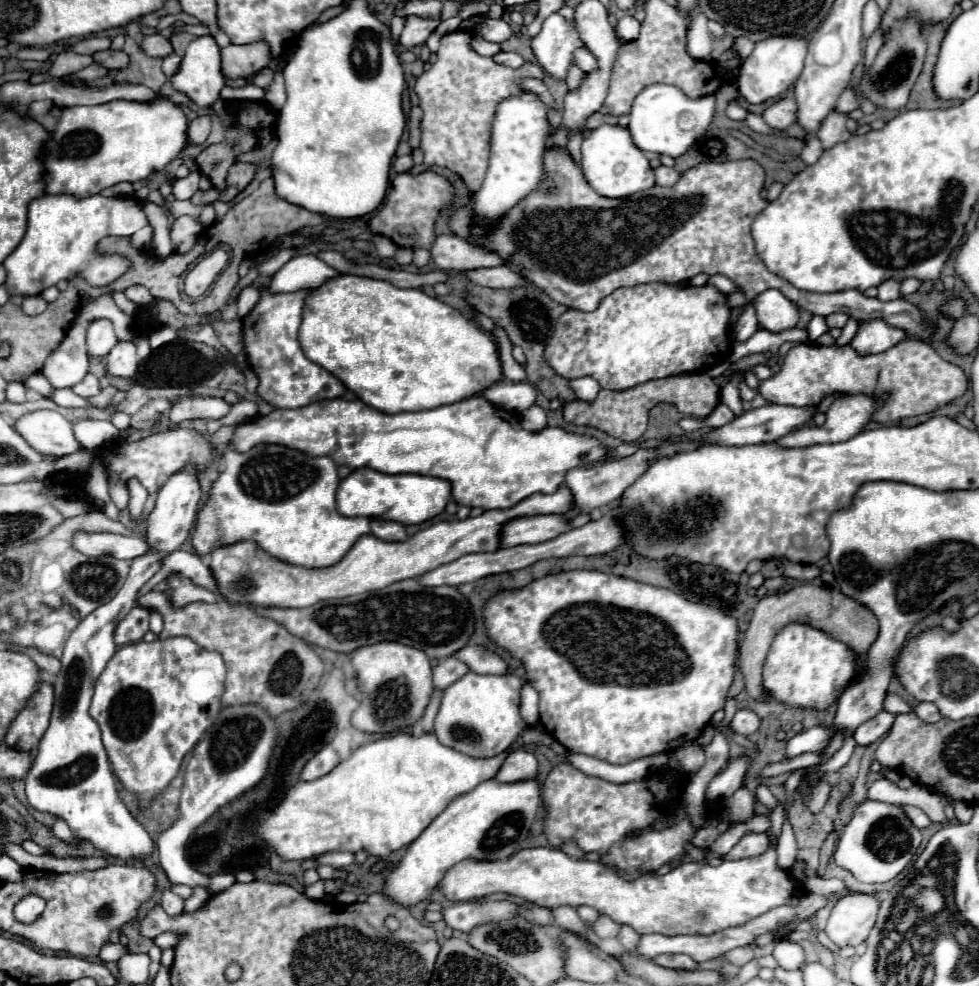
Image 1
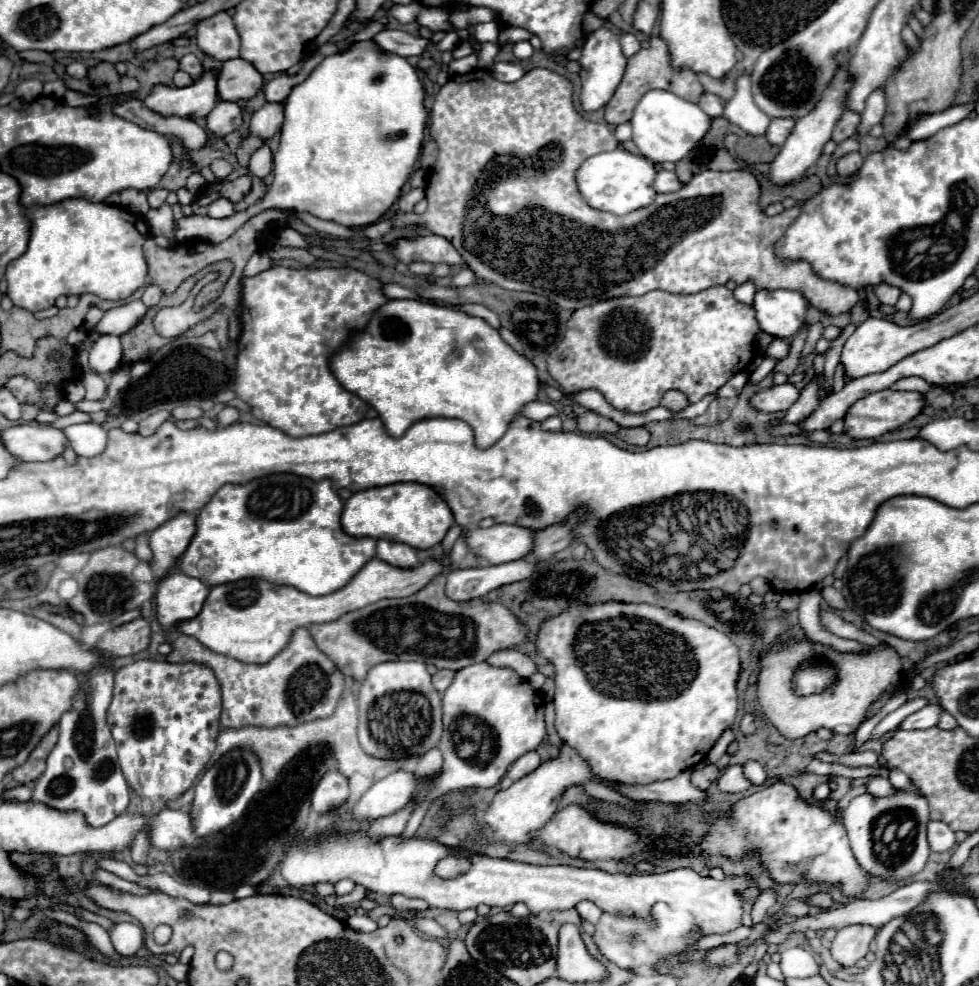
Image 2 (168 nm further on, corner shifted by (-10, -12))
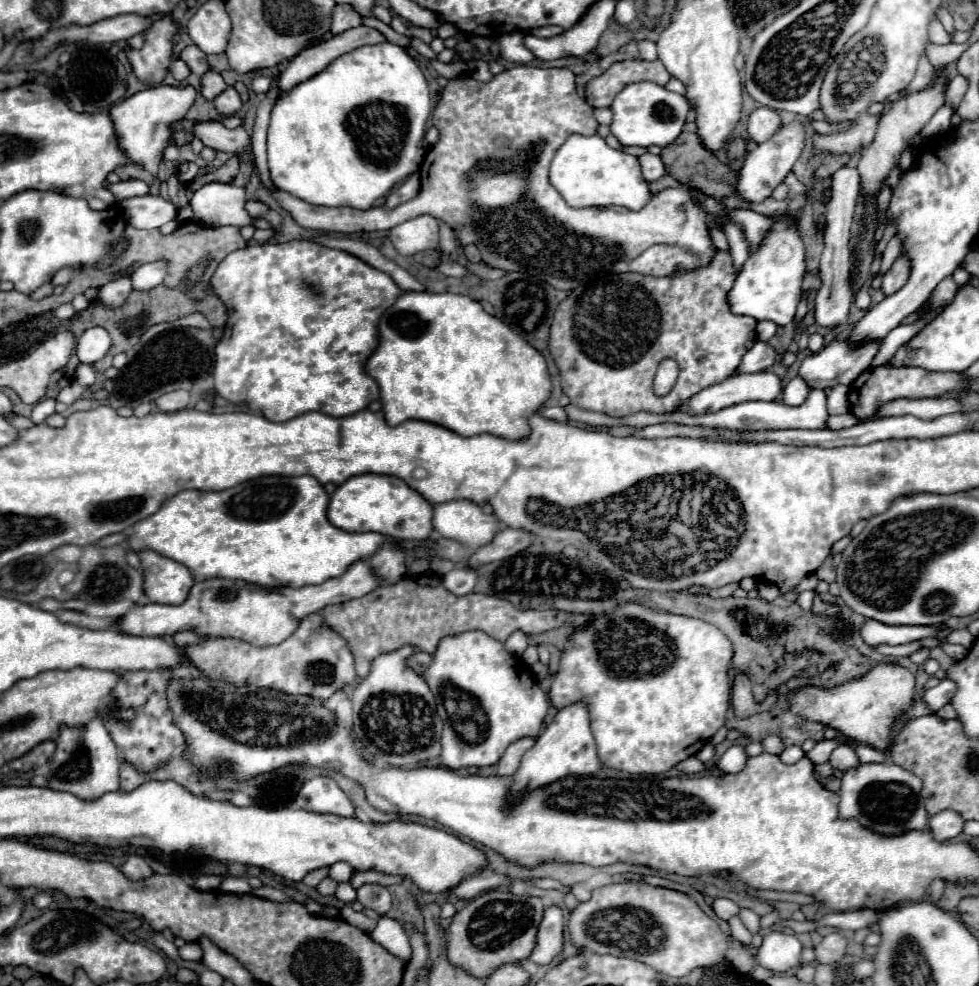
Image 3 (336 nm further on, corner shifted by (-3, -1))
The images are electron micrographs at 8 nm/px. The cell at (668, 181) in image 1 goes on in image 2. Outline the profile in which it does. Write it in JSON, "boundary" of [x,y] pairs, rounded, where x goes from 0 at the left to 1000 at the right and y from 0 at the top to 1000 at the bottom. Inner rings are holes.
{"boundary":[[[674,172],[668,181],[668,193],[674,197],[674,195],[691,195],[697,191],[697,185],[691,181],[688,174],[682,174],[682,172]]]}

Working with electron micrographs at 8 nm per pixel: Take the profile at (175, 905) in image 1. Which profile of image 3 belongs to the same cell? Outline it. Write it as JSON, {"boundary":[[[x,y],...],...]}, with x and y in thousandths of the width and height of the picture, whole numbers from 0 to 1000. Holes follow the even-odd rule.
{"boundary":[[[232,889],[232,891],[226,894],[224,902],[230,904],[230,906],[254,906],[256,904],[250,889]]]}

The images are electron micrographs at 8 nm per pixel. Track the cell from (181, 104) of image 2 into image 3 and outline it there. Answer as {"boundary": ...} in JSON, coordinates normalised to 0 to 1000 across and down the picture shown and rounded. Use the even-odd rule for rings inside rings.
{"boundary":[[[160,86],[160,88],[150,88],[132,100],[115,106],[111,111],[111,117],[117,125],[117,133],[122,139],[122,149],[128,153],[130,161],[134,165],[146,167],[150,173],[160,177],[162,165],[166,161],[166,153],[171,149],[173,139],[162,139],[162,131],[171,131],[173,125],[185,121],[193,109],[199,104],[201,92],[197,86]]]}

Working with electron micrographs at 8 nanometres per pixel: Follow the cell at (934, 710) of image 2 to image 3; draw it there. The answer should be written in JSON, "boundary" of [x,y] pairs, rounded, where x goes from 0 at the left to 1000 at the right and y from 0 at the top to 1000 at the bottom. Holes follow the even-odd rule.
{"boundary":[[[963,689],[957,697],[947,699],[943,703],[943,711],[951,721],[959,721],[963,715],[967,715],[971,711],[973,705],[975,705],[975,693],[969,689]]]}

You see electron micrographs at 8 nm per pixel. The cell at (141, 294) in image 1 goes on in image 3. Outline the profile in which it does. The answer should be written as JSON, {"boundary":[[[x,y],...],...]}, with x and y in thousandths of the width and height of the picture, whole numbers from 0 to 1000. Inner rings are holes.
{"boundary":[[[150,267],[150,269],[144,269],[134,279],[136,293],[138,295],[152,295],[152,293],[164,289],[166,281],[169,281],[169,267]]]}

